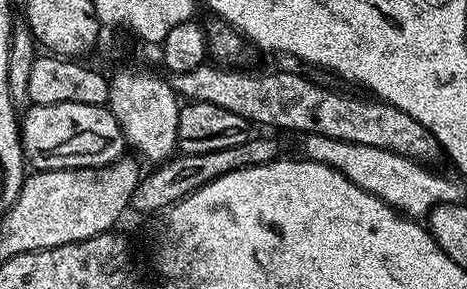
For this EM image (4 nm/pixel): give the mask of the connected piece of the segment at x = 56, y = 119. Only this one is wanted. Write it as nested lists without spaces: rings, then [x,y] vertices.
[[[51,103],[50,105],[34,105],[30,104],[24,110],[23,116],[19,121],[21,130],[21,151],[25,154],[26,162],[34,170],[40,171],[43,169],[98,169],[100,165],[110,165],[113,161],[118,161],[126,152],[127,142],[123,131],[119,127],[119,123],[115,119],[115,115],[109,108],[104,105],[88,105],[87,103]]]

